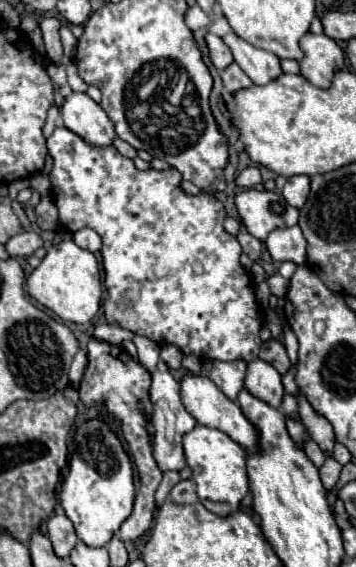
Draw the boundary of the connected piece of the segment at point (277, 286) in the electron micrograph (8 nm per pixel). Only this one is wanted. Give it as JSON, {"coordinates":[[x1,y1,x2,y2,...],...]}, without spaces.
{"coordinates":[[276,272,267,278,267,283,272,294,279,298,285,297,288,290,289,280,283,278,278,272]]}

